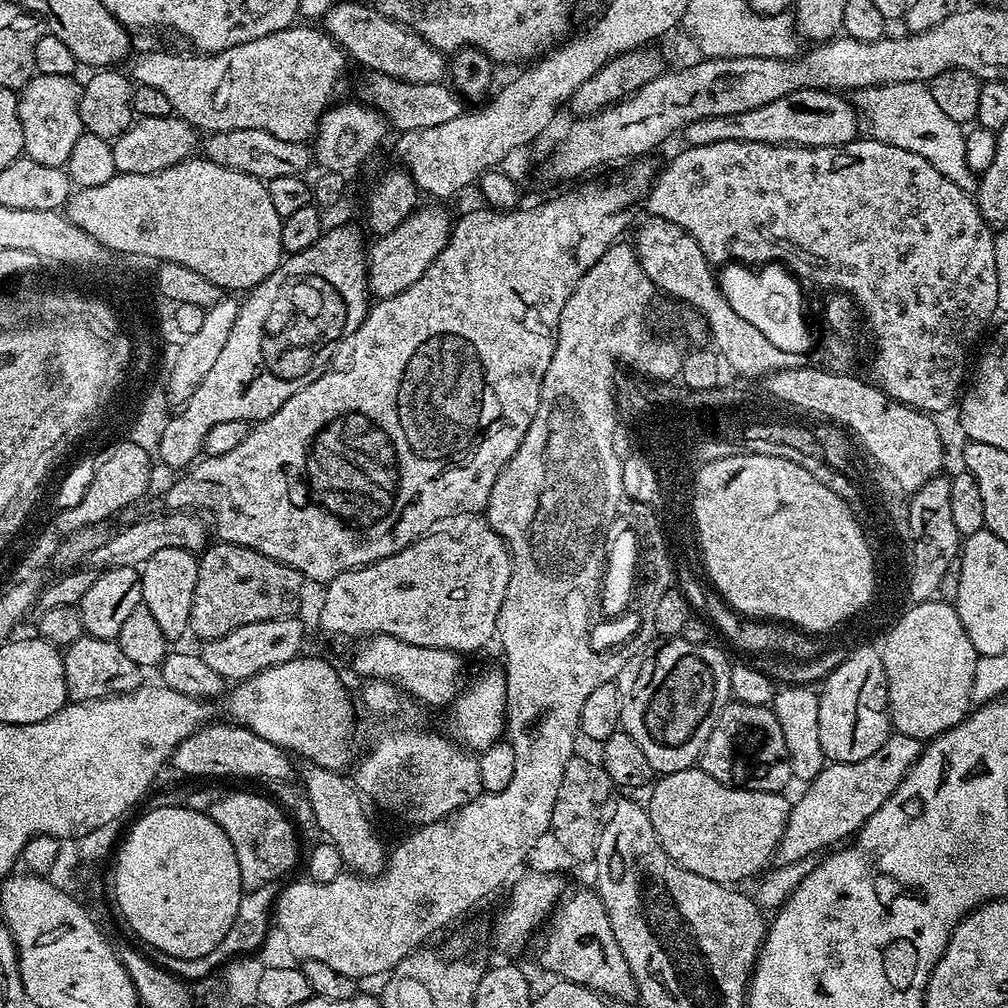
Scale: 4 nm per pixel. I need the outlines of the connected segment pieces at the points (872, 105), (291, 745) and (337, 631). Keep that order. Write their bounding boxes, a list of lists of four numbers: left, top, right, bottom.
[[858,83,977,194],[227,654,356,772],[320,514,512,654]]

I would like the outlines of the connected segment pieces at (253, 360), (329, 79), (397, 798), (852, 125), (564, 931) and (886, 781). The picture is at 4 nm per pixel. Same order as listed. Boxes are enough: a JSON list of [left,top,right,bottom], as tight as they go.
[[158,224,370,470],[130,26,350,144],[354,724,484,826],[683,88,858,148],[538,890,638,1002],[775,731,921,864]]

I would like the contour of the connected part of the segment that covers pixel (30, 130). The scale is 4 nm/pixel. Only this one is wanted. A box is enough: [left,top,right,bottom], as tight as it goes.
[18,74,84,168]

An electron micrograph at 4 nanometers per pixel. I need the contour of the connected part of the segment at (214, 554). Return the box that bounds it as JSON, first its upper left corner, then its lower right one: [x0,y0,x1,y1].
[188,542,306,641]

